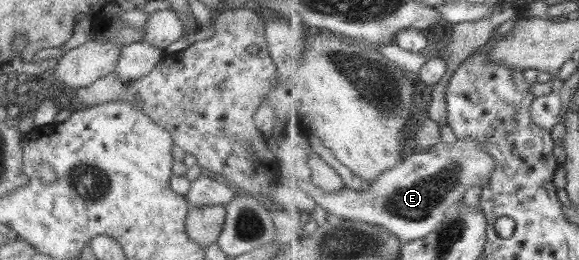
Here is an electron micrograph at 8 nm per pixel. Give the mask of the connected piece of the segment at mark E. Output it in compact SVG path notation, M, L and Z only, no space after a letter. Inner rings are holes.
M461 141L435 145L429 152L409 154L405 162L397 164L370 182L366 190L345 188L325 191L317 188L315 201L323 215L333 214L347 220L366 221L381 225L406 243L425 239L445 222L447 213L465 199L465 193L475 187L487 188L497 168L497 159L483 151L479 141Z

